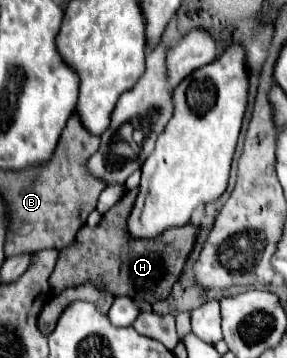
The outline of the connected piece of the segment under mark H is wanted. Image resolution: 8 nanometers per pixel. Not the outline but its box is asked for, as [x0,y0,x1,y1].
[49,187,199,303]

